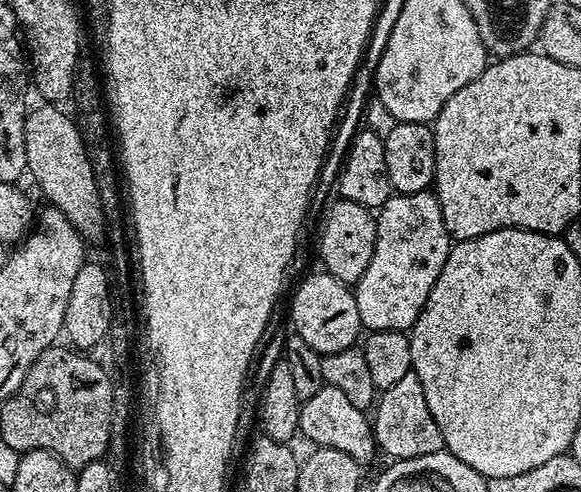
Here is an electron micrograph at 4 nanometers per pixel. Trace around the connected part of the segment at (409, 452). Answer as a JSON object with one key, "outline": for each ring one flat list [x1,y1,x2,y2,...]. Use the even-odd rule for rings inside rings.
{"outline":[[413,372,379,394,374,406,374,432,379,452,389,453,392,459,405,461,444,449,438,423,434,423,434,415,430,415,430,407,426,407,426,391,422,391,422,383]]}

